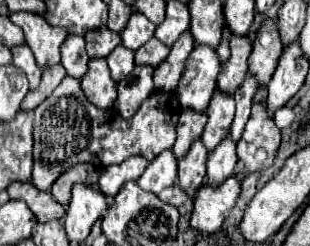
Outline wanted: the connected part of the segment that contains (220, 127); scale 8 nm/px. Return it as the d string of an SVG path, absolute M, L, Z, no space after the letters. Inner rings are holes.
M216 91L206 109L206 115L208 115L208 123L202 133L202 143L210 153L230 133L230 125L234 119L234 99Z

